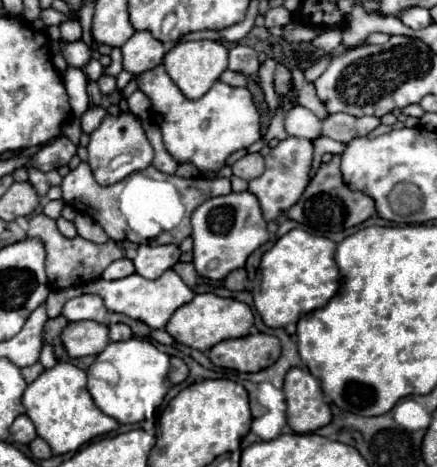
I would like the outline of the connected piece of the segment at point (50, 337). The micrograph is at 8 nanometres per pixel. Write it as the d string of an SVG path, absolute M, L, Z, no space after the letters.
M57 316L57 318L49 320L49 322L45 324L45 330L43 330L43 338L45 338L49 344L53 344L57 358L67 358L65 348L63 348L61 338L59 338L59 334L61 334L61 330L63 330L65 326L67 326L67 320L65 320L63 316Z

